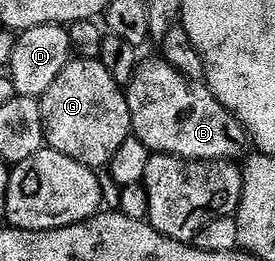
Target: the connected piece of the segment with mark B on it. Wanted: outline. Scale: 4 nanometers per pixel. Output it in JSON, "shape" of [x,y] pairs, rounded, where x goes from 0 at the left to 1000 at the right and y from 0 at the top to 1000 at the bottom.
{"shape":[[[600,226],[571,230],[520,230],[502,253],[498,280],[465,314],[458,375],[487,475],[484,521],[524,544],[564,590],[655,602],[680,617],[833,617],[851,625],[869,613],[862,602],[891,605],[898,598],[895,540],[902,556],[895,494],[778,375],[778,352],[764,345],[760,322],[669,291]]]}

